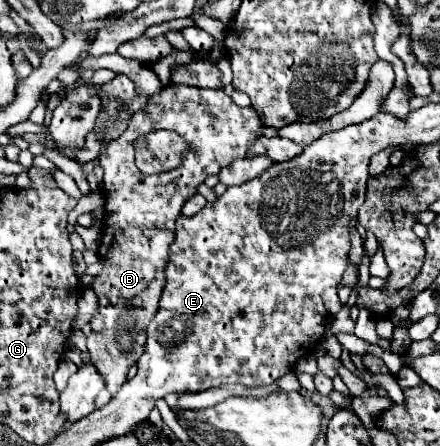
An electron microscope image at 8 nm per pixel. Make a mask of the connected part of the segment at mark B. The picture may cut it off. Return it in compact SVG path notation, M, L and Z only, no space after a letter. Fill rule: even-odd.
M169 85L169 87L165 87L161 93L153 95L153 97L147 101L147 107L131 117L129 129L127 129L119 139L113 139L113 141L105 147L105 151L101 153L99 165L105 169L105 179L103 179L103 189L101 189L101 193L103 193L103 197L105 197L105 219L103 219L103 235L101 235L101 243L99 243L97 253L99 253L99 259L101 259L101 263L103 263L103 271L95 277L95 281L93 281L93 285L91 285L91 289L93 289L95 295L97 295L99 309L95 311L95 315L93 315L91 321L89 321L89 325L91 325L91 335L87 337L87 349L89 349L89 355L91 355L91 359L95 361L95 365L99 365L99 371L103 373L105 381L127 381L129 365L135 365L135 363L139 361L139 357L143 355L145 339L147 339L147 325L151 323L151 319L155 317L155 313L157 313L157 309L159 309L159 299L161 299L161 293L163 293L163 287L165 287L165 265L167 265L167 257L169 257L169 245L175 241L175 221L177 221L177 217L181 215L183 203L197 195L199 185L203 185L209 175L219 175L219 171L221 171L223 167L227 167L231 161L235 161L235 159L239 159L239 157L245 157L247 145L249 145L251 141L255 141L255 139L261 137L261 127L263 127L263 123L259 121L259 115L255 113L255 109L253 109L253 107L239 107L239 105L235 105L233 99L231 99L223 89L201 89L201 87L191 87L191 85ZM159 129L169 129L169 131L179 133L179 135L187 141L187 157L185 157L185 159L181 161L181 165L175 167L173 171L165 171L165 173L157 173L157 175L145 175L145 173L141 173L141 171L137 169L137 165L135 165L133 141L135 141L137 137L145 135L145 133L151 133L151 131L157 131Z

